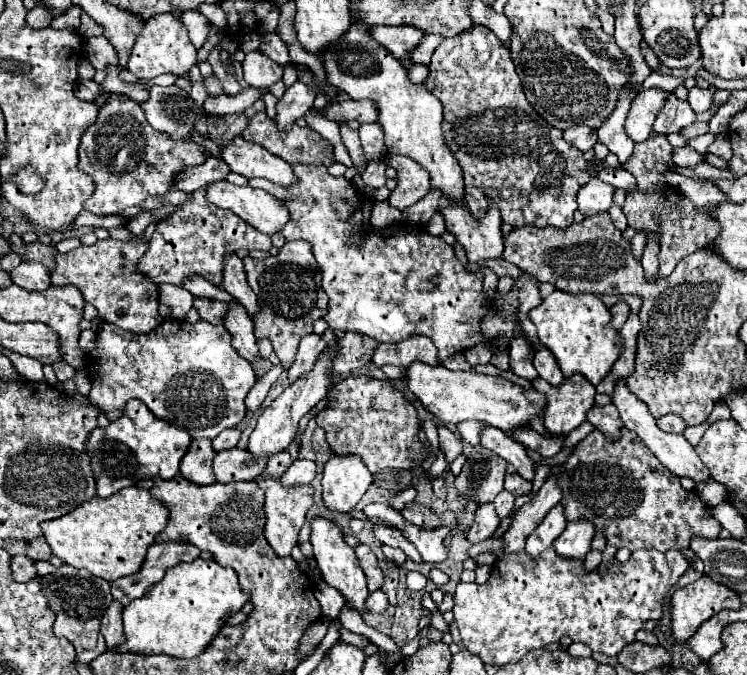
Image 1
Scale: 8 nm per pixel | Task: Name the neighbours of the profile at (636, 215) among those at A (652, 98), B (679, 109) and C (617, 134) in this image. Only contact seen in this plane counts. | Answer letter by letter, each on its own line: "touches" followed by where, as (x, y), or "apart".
A: touches (645, 140)
B: touches (660, 133)
C: touches (631, 154)

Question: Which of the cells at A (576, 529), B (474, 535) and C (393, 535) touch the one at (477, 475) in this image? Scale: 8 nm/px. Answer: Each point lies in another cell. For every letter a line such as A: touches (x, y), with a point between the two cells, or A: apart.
A: apart
B: touches (484, 503)
C: apart

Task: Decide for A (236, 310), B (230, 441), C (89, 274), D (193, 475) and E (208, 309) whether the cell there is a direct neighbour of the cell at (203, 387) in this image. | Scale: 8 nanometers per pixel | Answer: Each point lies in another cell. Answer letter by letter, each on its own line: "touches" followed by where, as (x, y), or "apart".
A: touches (235, 349)
B: touches (223, 430)
C: touches (131, 330)
D: touches (202, 437)
E: touches (211, 323)

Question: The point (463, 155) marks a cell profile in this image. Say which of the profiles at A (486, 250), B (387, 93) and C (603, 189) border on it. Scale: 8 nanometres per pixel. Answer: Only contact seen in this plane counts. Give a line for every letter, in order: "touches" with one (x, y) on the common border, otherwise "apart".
A: touches (485, 210)
B: touches (445, 139)
C: touches (577, 192)

